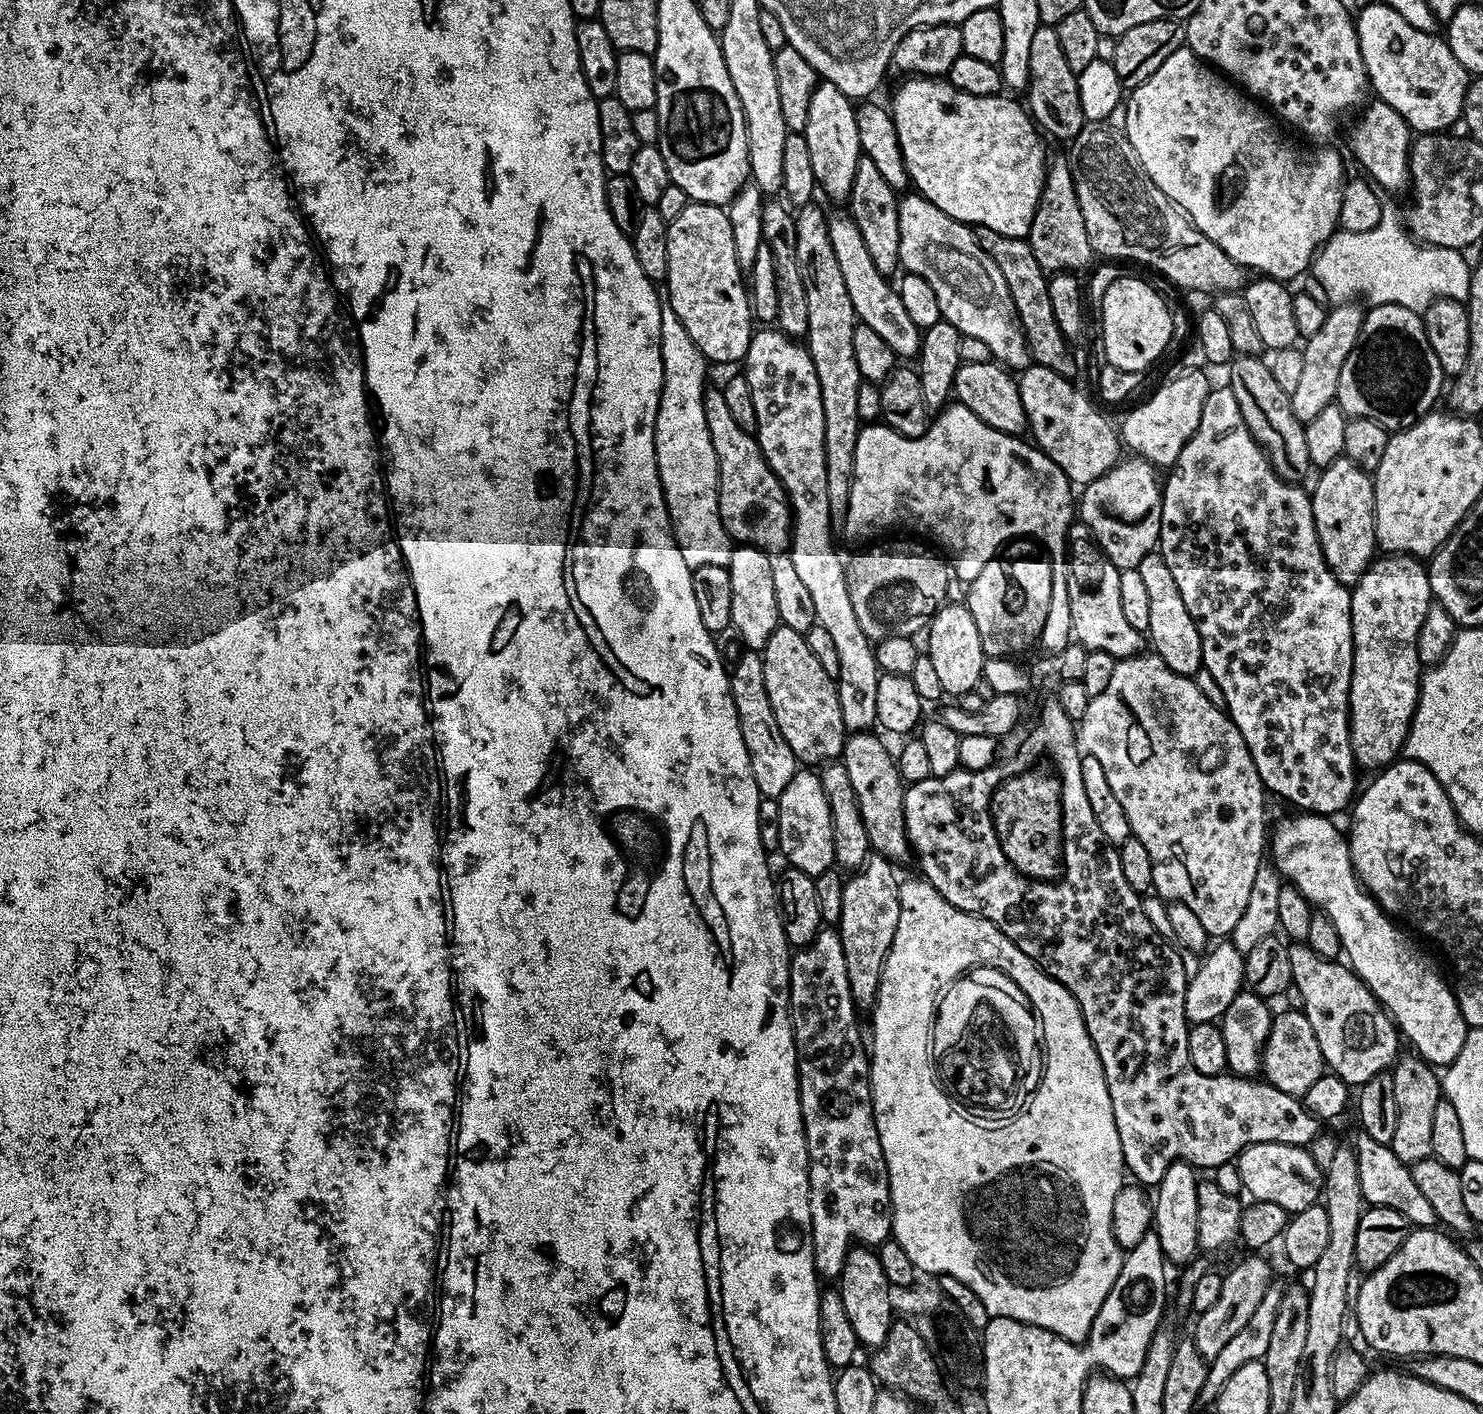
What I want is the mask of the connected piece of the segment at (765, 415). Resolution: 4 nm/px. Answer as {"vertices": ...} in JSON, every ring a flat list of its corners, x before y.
{"vertices":[[768,326,757,331,752,337,748,353,742,361,742,374,750,386,750,398,754,398,754,418,756,419,756,444,770,470,780,480,780,485,788,493,794,509,794,531,790,545,790,555,796,573,802,578,812,600,816,623,821,624,838,650,838,674,835,676,838,690,838,706,842,706,842,722,849,733,867,732,876,724,878,714,878,682,882,675,876,665,876,650,873,641,862,634,858,618,854,615,854,606,850,603,850,590,844,577,845,561,840,561,836,548,832,545,834,533,830,522,830,501,826,499,826,450,824,435,826,422,822,418,822,389,818,386,817,371,807,347,799,339]]}

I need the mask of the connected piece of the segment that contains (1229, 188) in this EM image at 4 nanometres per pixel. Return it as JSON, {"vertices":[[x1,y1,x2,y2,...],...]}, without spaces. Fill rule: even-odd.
{"vertices":[[1187,46,1174,50,1174,54,1170,54,1170,58,1166,58,1166,62,1162,62,1162,66,1158,66,1158,70,1154,70,1154,74,1146,78,1146,82,1142,82,1142,86,1131,89,1126,103,1128,113,1124,132,1130,146,1134,146,1138,154,1141,166,1154,182,1154,186,1158,186,1158,190,1162,190,1162,194,1166,194,1166,198,1170,198,1172,203,1202,230,1202,234,1210,238,1210,242,1222,246,1222,250,1226,250,1226,254,1230,254,1230,258,1234,258,1234,262,1243,266,1244,269,1252,271,1253,268,1256,271,1253,273,1267,274,1274,280,1292,282,1295,276,1302,275,1307,268,1309,271,1318,249,1331,238,1333,232,1337,231,1340,222,1340,207,1346,175,1344,176,1344,164,1334,149,1324,148,1328,146,1312,146,1316,148,1304,148,1299,152,1280,133,1281,125,1267,111,1260,112,1261,105,1253,97,1241,91,1231,79,1225,78,1211,64,1198,59]]}

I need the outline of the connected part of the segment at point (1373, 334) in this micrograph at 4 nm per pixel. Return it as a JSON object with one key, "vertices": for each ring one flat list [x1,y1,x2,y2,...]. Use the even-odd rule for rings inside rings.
{"vertices":[[1395,302,1380,304,1377,308,1368,308,1364,313,1362,330,1354,350,1346,354,1346,363,1342,365,1342,374,1338,377,1338,390,1335,403,1340,405,1345,416,1349,418,1370,418,1383,428,1399,430,1410,424,1417,424,1423,416,1437,407,1436,399,1441,399,1446,377,1434,350,1430,350,1430,338,1426,338,1424,321,1421,313,1406,310]]}

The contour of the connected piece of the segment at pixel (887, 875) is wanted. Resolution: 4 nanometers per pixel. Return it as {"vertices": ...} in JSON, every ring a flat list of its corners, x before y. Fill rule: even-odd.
{"vertices":[[869,855,868,861,845,879,842,890,842,914,838,931,842,938,842,950,846,950,850,994,860,1010,871,1009,876,1002,890,942,894,942,894,930,898,930,901,881,896,880,896,872,892,868,895,868,893,861,885,856]]}

